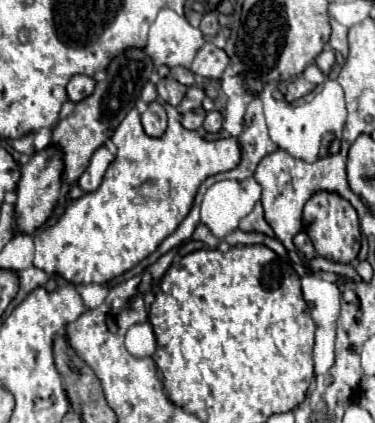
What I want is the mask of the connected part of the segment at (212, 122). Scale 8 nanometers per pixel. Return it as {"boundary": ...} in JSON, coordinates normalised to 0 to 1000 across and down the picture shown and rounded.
{"boundary":[[[579,258],[557,262],[547,277],[547,291],[541,291],[541,305],[557,314],[584,314],[589,300],[595,300],[595,272]]]}

